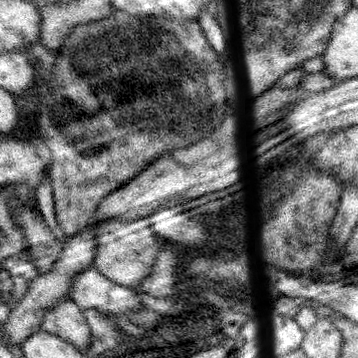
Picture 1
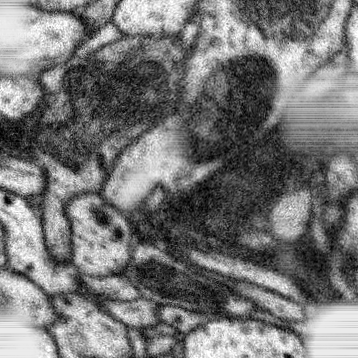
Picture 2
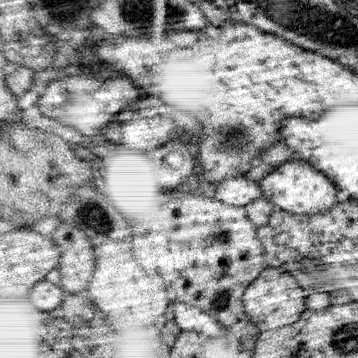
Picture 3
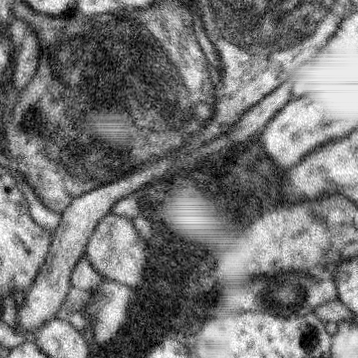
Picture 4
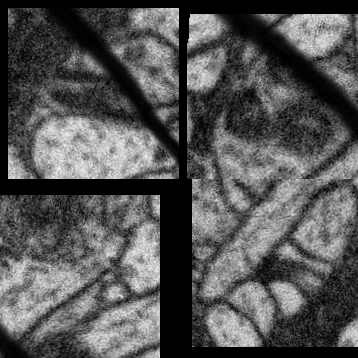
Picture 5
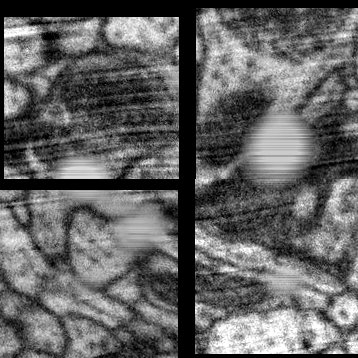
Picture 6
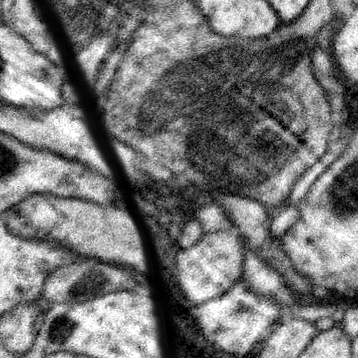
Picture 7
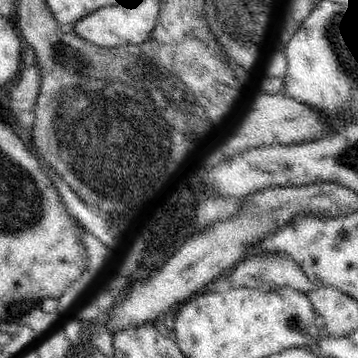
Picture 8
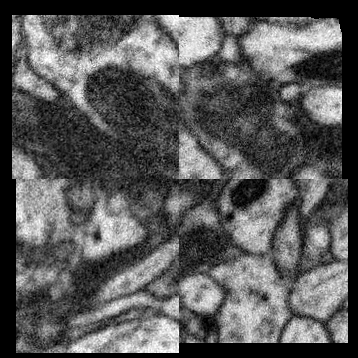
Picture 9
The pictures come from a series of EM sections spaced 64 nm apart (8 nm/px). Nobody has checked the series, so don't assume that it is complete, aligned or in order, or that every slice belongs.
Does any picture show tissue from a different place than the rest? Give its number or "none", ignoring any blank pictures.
3

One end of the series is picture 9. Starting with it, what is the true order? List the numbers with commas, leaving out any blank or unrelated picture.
9, 2, 6, 1, 5, 4, 7, 8

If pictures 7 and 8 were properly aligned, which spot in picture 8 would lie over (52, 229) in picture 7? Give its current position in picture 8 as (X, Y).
(305, 218)

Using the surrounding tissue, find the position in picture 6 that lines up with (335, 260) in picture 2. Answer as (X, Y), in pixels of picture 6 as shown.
(350, 248)

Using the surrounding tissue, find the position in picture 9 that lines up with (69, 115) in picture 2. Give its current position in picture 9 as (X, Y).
(276, 123)

